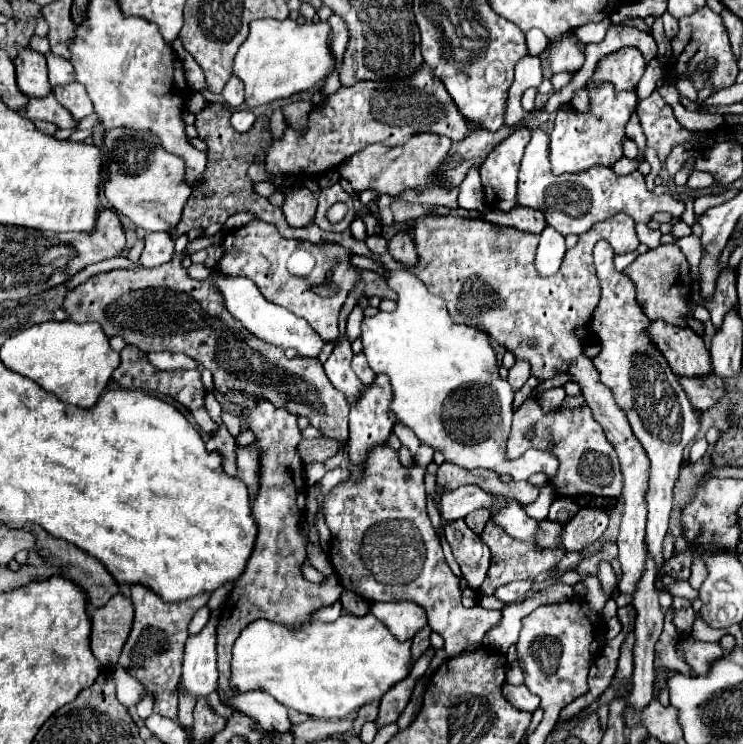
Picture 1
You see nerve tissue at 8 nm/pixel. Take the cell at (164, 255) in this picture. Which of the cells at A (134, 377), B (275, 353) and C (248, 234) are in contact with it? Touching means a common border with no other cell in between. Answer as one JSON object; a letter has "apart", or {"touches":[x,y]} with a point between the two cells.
{"A":"apart","B":{"touches":[159,264]},"C":"apart"}

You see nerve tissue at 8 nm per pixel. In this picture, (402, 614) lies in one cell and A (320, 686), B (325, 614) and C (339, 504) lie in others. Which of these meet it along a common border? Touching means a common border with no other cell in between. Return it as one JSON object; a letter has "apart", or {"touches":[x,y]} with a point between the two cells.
{"A":{"touches":[388,628]},"B":"apart","C":{"touches":[406,601]}}

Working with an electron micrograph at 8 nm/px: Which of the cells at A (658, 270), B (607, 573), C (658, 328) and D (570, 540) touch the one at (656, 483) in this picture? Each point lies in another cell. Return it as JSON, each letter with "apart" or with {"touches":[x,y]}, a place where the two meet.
{"A":{"touches":[635,296]},"B":"apart","C":{"touches":[660,351]},"D":"apart"}

